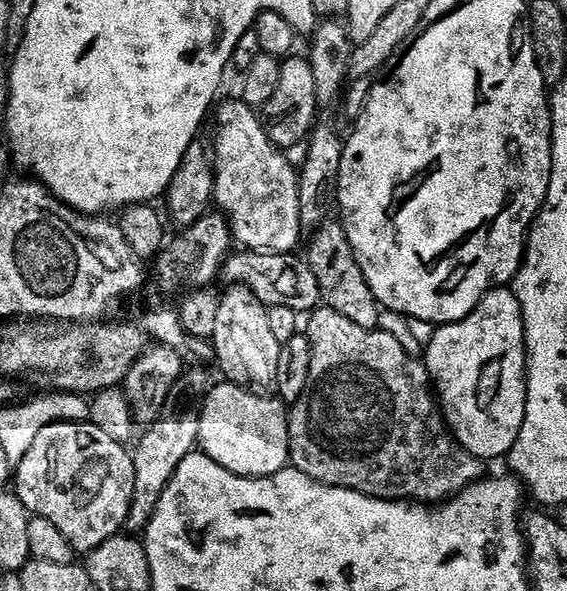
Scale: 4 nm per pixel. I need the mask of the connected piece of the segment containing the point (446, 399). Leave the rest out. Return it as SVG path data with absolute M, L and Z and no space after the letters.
M494 288L482 298L481 303L466 318L458 322L438 325L434 330L437 331L434 332L433 339L430 340L429 347L425 350L423 365L429 373L429 380L435 391L435 398L439 403L439 410L444 417L445 425L449 427L457 445L465 449L466 454L478 460L486 460L485 458L504 459L508 455L509 449L515 444L517 433L520 432L525 419L525 322L521 316L521 305L517 295L509 288Z

